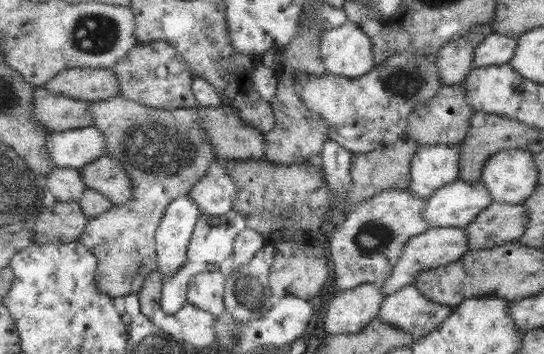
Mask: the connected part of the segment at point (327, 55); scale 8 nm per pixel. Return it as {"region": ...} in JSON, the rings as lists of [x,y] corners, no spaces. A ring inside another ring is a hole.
{"region":[[[346,19],[342,28],[324,31],[321,35],[320,58],[327,72],[354,78],[366,74],[374,62],[371,38],[358,23]]]}

